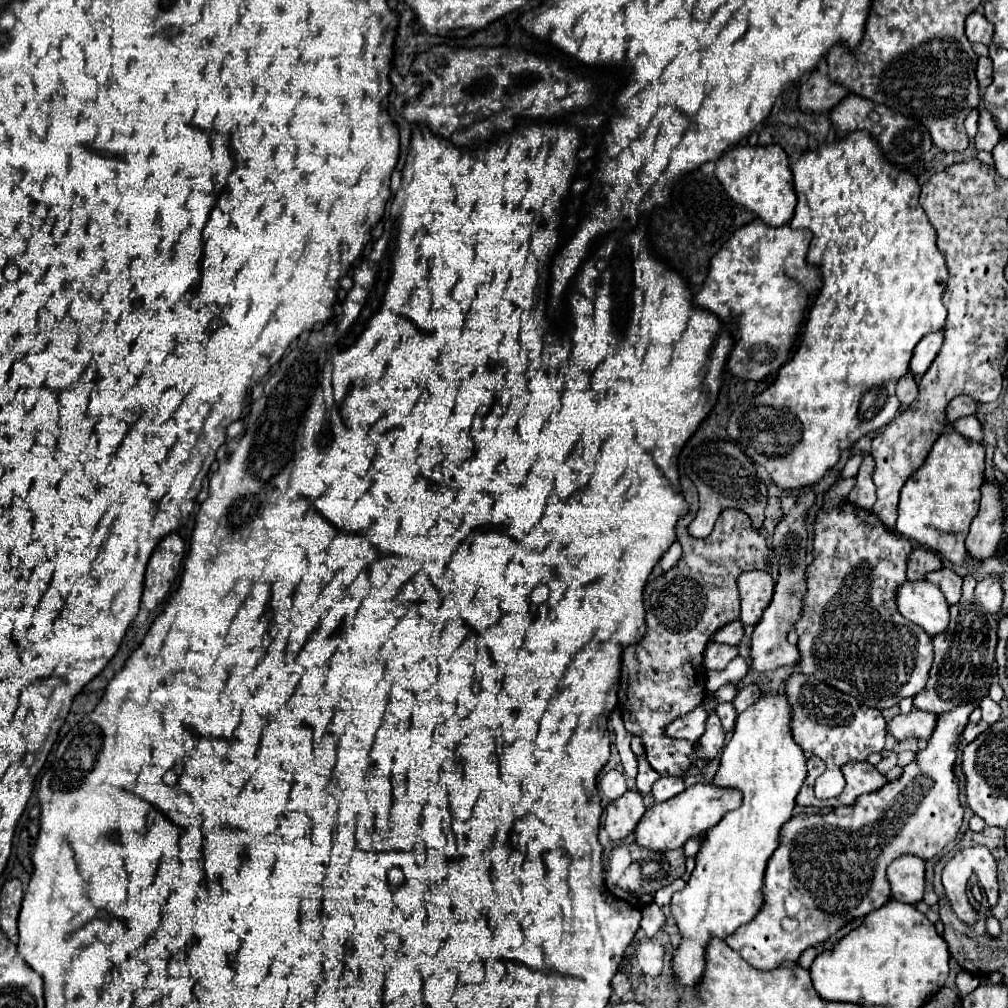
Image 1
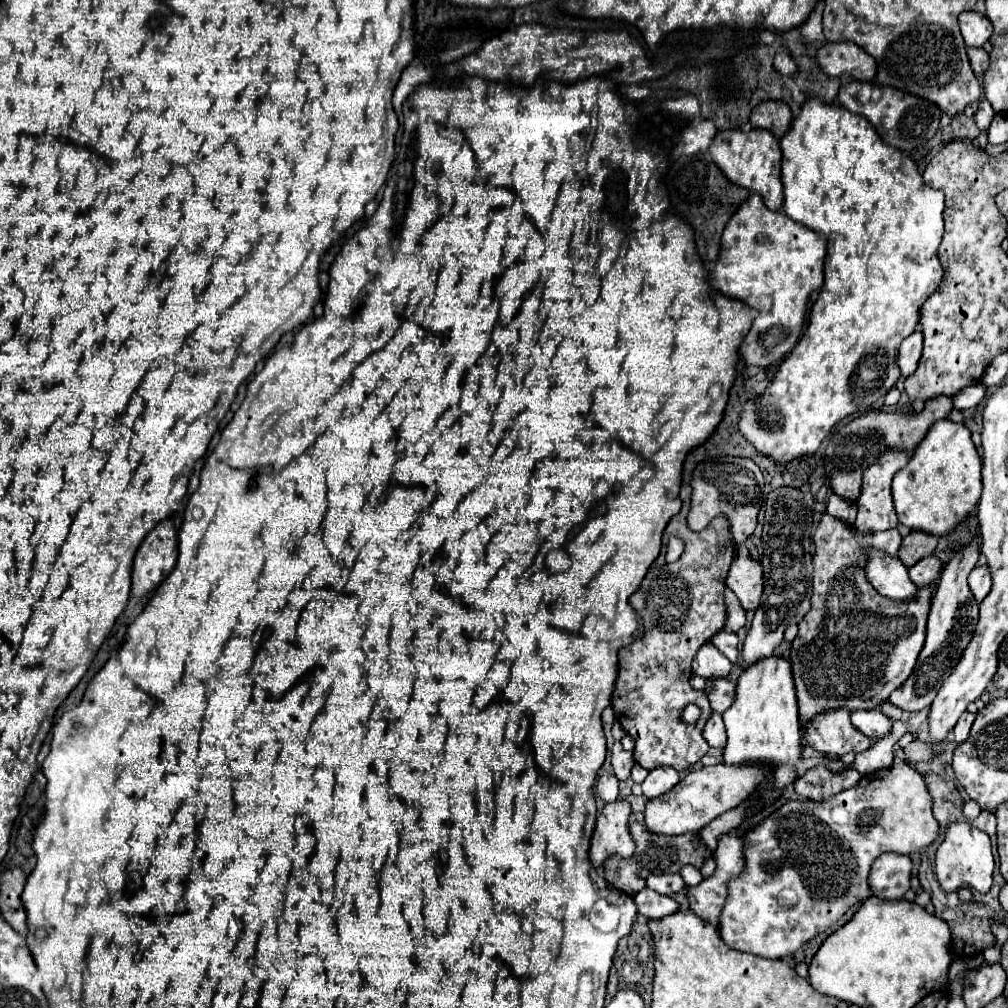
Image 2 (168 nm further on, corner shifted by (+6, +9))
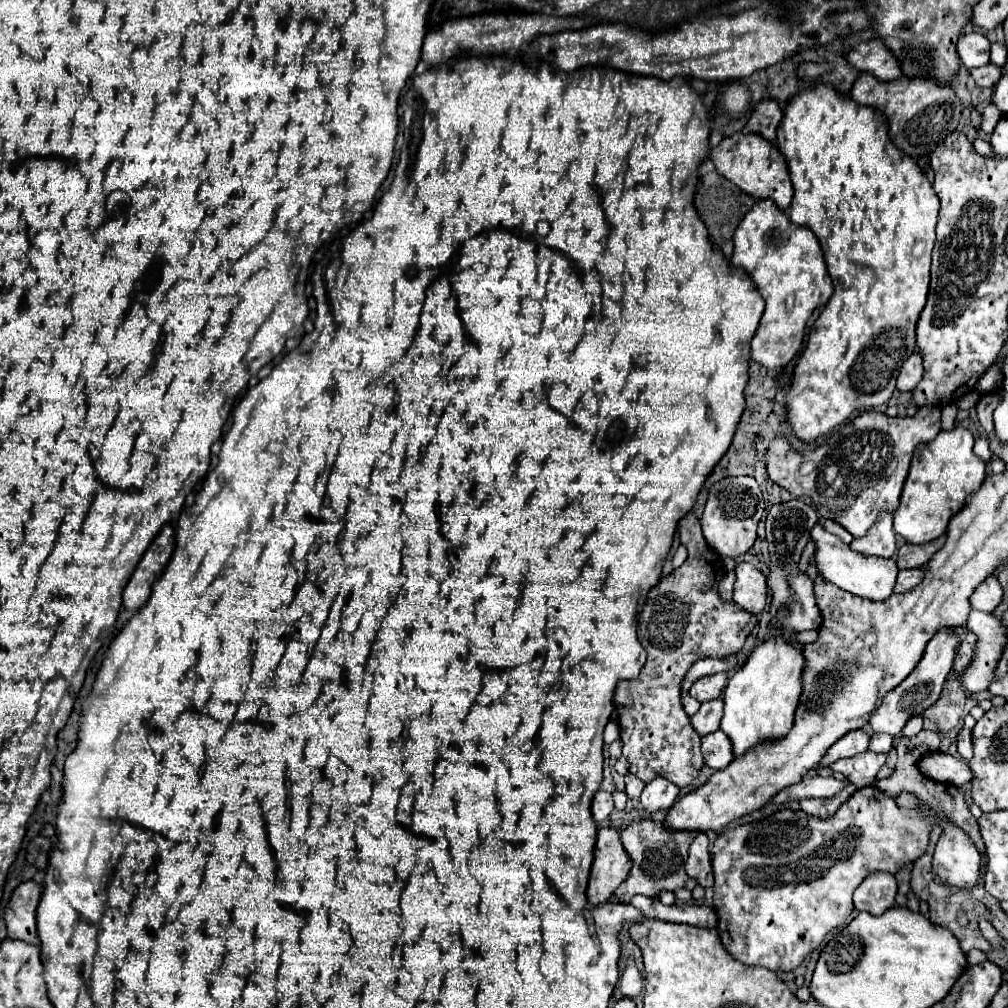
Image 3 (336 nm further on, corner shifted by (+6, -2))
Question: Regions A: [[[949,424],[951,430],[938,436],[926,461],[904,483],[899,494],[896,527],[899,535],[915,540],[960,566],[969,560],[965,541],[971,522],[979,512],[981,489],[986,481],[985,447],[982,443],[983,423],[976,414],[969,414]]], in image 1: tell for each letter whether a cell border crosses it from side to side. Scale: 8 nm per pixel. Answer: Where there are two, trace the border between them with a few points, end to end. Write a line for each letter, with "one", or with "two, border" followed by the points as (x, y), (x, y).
A: two, border (951, 429), (955, 429), (981, 443)

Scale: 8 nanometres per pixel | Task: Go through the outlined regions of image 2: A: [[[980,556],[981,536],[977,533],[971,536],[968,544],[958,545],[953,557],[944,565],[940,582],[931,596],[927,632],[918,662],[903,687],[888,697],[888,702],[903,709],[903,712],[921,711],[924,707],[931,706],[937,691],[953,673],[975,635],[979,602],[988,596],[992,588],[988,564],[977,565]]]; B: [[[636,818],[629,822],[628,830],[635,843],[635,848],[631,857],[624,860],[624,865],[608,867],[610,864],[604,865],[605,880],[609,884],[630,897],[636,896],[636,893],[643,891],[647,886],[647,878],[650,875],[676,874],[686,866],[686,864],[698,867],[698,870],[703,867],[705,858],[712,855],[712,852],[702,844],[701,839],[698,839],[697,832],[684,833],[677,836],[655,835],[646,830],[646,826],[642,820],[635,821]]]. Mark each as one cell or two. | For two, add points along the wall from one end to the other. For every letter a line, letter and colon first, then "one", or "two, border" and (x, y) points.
A: two, border (977, 565), (969, 573), (966, 582), (972, 594), (979, 601)
B: one

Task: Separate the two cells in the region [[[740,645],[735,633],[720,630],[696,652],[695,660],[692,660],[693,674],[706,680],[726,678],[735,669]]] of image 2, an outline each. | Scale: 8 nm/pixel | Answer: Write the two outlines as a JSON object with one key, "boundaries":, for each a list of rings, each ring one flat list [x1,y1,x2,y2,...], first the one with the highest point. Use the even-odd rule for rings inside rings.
{"boundaries":[[[720,630,719,633,712,637,711,643,715,644,716,648,724,653,734,665,736,664,741,644,735,633]],[[711,641,701,645,699,651,696,652,695,660,692,660,693,674,704,677,706,680,726,678,734,669,734,664]]]}

